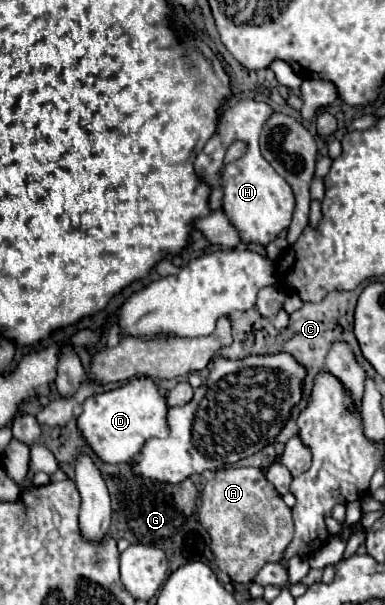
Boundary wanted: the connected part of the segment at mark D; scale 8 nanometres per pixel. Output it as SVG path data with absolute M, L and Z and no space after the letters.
M134 378L128 384L96 394L84 402L84 412L78 418L78 428L82 430L84 438L92 446L92 450L100 456L102 462L120 464L132 462L134 456L140 454L146 440L158 436L166 438L170 428L166 422L168 404L166 398L160 394L158 386L152 378Z

